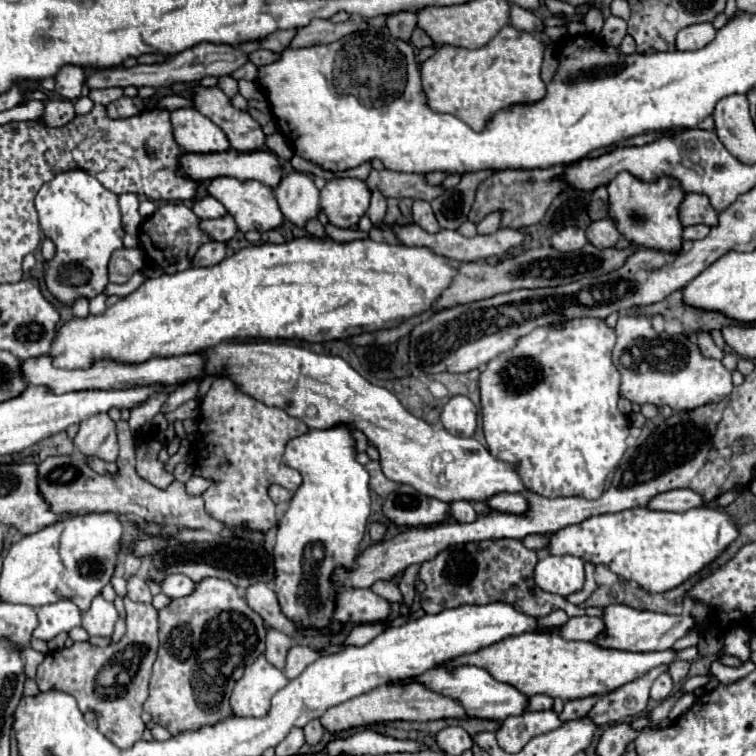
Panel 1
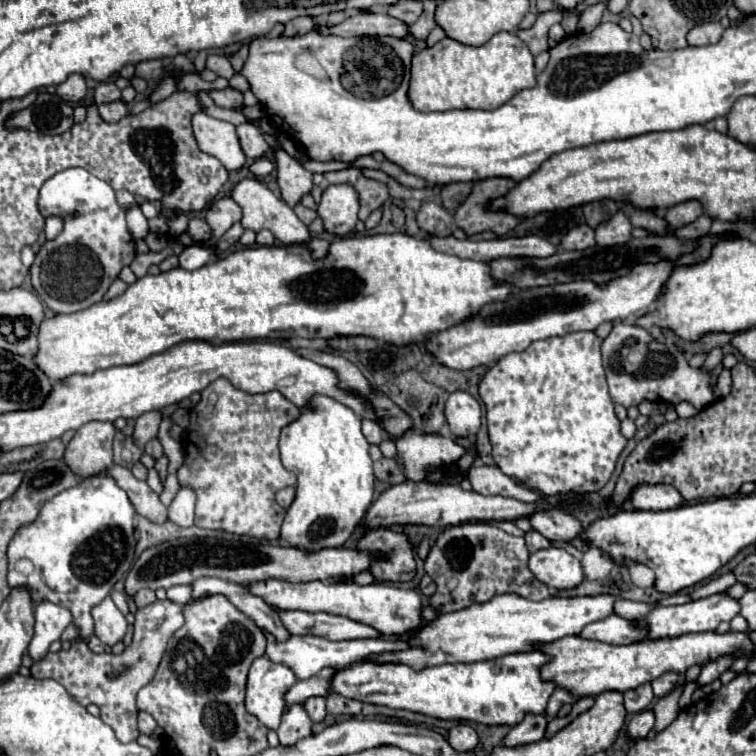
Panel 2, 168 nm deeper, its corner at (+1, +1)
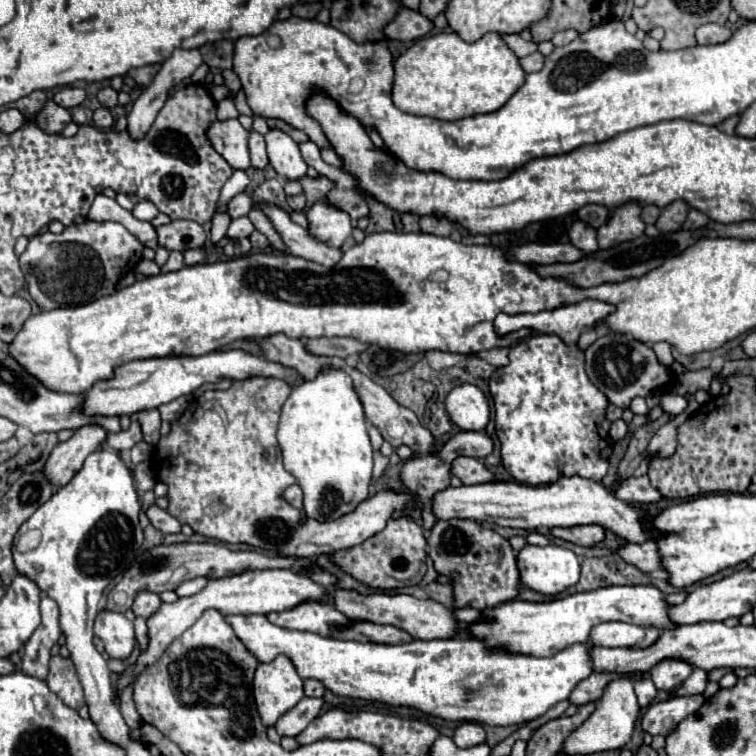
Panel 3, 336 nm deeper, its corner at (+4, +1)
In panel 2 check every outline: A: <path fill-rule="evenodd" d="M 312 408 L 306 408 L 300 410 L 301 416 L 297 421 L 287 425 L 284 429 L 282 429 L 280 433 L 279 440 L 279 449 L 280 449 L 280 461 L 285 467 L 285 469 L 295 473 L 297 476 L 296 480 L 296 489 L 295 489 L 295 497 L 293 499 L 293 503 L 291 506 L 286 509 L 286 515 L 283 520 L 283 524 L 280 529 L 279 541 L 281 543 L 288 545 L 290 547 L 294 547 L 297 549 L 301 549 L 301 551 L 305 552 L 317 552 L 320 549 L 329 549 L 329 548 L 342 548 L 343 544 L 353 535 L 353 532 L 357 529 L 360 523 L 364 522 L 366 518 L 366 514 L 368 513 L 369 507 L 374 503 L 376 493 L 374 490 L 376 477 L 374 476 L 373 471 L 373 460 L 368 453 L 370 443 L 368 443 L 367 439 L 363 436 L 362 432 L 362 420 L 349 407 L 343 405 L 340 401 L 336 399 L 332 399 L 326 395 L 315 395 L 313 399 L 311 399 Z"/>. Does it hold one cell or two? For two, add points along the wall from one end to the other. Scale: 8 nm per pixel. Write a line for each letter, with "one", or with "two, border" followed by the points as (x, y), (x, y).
A: one

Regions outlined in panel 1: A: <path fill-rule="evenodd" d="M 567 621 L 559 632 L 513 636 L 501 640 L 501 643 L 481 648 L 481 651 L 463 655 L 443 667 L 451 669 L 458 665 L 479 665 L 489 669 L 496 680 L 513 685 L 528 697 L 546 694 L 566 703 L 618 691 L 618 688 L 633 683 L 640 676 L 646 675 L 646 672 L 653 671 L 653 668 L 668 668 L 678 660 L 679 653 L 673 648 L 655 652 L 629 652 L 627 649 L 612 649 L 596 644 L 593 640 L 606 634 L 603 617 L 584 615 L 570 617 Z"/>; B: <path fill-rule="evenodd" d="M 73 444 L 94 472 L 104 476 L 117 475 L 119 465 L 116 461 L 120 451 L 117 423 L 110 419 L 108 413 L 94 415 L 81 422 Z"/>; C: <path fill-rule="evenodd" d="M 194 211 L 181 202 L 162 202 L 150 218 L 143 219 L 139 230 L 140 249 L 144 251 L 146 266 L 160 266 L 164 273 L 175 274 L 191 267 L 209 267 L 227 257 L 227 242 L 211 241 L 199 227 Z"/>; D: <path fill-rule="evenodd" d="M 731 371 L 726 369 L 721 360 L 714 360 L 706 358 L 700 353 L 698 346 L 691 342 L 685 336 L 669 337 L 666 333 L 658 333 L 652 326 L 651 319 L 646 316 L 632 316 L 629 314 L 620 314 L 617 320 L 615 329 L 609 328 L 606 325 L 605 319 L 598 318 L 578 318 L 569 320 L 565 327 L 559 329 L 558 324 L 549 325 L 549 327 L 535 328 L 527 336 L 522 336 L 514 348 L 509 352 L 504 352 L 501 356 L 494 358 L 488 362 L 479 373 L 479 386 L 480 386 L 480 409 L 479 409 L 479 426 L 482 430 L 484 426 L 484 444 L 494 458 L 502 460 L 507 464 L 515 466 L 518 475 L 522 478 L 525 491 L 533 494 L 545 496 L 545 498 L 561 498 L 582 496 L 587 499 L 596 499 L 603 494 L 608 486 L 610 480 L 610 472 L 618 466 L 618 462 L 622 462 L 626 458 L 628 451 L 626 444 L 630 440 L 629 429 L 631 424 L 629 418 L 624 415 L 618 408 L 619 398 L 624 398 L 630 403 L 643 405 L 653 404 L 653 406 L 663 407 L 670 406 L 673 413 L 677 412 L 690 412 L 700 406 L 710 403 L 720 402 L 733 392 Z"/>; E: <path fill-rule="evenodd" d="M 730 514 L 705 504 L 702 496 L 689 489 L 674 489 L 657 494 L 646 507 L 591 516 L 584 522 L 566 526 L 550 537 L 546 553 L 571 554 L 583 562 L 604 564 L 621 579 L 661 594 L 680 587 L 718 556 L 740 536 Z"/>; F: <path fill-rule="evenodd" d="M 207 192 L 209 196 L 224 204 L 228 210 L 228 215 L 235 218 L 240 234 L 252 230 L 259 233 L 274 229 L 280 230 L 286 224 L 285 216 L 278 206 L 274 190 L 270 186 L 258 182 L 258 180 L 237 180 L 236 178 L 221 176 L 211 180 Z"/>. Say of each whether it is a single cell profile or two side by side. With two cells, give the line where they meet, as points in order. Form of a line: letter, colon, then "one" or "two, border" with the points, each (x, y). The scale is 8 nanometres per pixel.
A: two, border (559, 632), (566, 639), (592, 641)
B: two, border (85, 457), (92, 456), (115, 462)
C: two, border (210, 241), (206, 241), (195, 252), (191, 259), (193, 266)
D: two, border (615, 329), (611, 361), (620, 377), (618, 394), (621, 397)
E: two, border (705, 504), (679, 512), (654, 510), (644, 507)
F: one

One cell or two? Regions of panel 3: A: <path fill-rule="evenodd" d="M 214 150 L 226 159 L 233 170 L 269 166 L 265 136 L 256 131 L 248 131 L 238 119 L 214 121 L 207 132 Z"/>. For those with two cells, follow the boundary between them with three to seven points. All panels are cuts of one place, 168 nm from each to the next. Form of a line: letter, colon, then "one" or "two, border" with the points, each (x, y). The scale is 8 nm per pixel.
A: two, border (249, 131), (248, 152), (251, 165)

